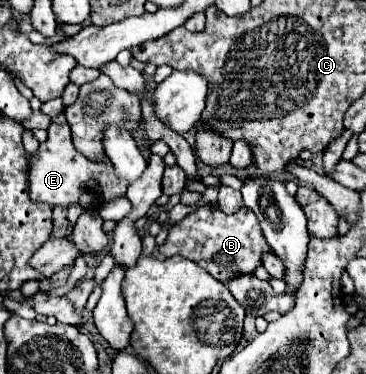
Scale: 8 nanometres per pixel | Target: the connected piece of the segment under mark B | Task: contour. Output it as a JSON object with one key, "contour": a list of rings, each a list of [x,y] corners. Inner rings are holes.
{"contour":[[[200,207],[198,211],[186,215],[180,223],[172,225],[166,241],[158,247],[164,257],[186,257],[222,283],[228,283],[230,277],[236,277],[238,273],[254,273],[266,249],[270,247],[266,245],[258,219],[246,207],[234,215],[226,215],[220,209],[212,211],[210,207]]]}

